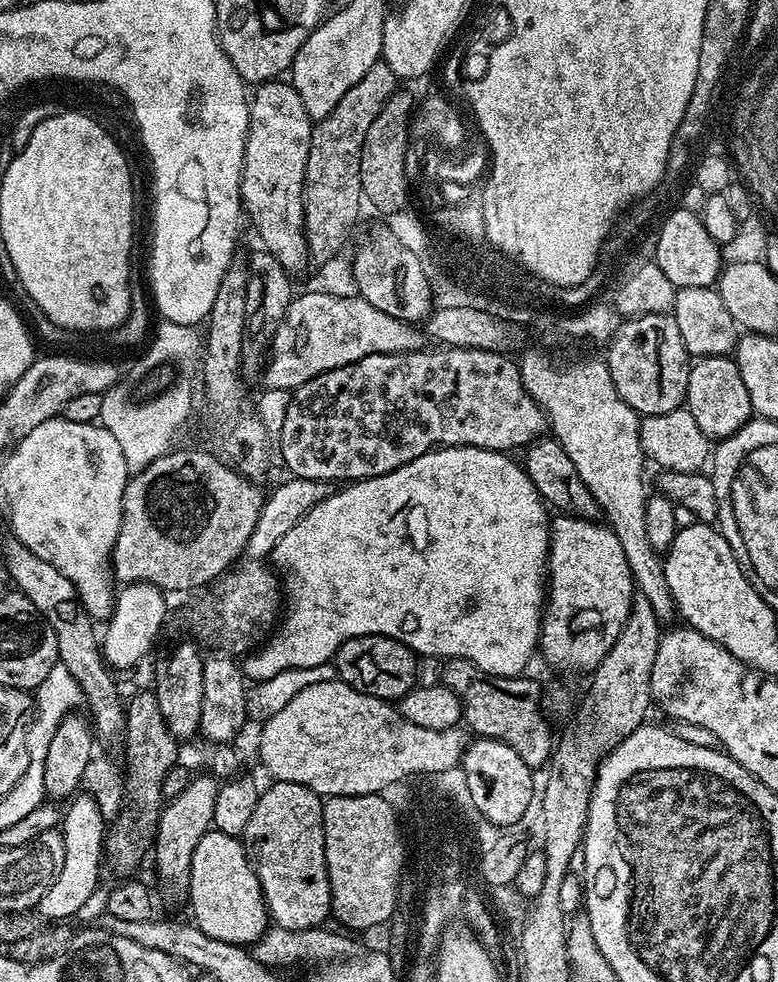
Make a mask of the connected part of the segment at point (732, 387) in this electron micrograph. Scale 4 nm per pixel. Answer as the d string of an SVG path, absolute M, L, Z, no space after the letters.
M731 355L702 356L689 367L686 406L690 410L690 414L694 414L694 422L698 422L702 434L706 434L709 441L712 442L719 442L727 436L733 436L739 428L747 424L754 416L750 394L746 394L746 382L742 382L742 374Z

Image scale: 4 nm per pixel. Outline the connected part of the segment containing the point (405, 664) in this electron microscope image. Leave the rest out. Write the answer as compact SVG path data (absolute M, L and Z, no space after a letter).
M360 635L339 647L334 657L336 675L344 684L379 700L399 701L415 687L417 655L404 643L389 636Z

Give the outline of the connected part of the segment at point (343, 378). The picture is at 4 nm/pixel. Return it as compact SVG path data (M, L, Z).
M425 346L420 352L406 353L384 353L370 354L369 357L364 357L360 361L350 362L349 365L340 366L338 369L332 369L329 372L318 374L317 377L310 378L304 385L298 386L292 393L286 410L286 418L282 422L282 430L278 437L280 443L280 456L284 459L284 464L289 468L291 475L295 478L310 478L311 480L327 480L329 482L337 482L336 480L344 480L340 482L355 482L357 480L369 480L372 476L385 476L388 472L392 472L398 466L402 466L406 462L410 462L414 458L418 458L422 454L432 451L434 446L474 446L475 448L489 448L495 452L505 454L511 453L511 448L523 449L525 446L532 443L533 440L539 440L546 432L546 417L544 411L538 406L538 402L534 398L530 398L530 394L526 390L526 386L520 377L520 366L515 359L511 360L511 355L503 352L491 352L490 350L478 350L477 348L449 348L447 346Z

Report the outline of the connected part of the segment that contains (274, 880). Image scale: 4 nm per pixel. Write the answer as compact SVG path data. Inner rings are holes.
M278 780L269 785L257 795L254 814L243 835L250 845L250 859L262 886L264 905L268 907L271 923L278 927L286 930L321 927L323 920L327 921L332 914L321 797L294 782Z

